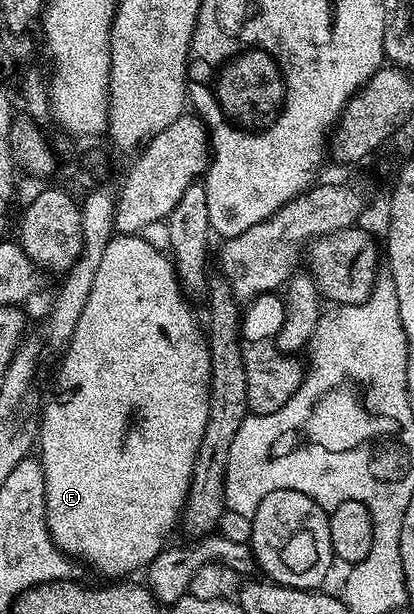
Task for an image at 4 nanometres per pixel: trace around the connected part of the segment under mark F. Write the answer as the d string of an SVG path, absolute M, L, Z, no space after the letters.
M118 234L107 245L99 273L95 273L95 282L91 284L91 297L87 297L87 305L83 305L83 313L79 313L79 325L69 338L68 347L64 348L62 355L65 356L57 371L57 392L50 397L45 412L39 415L39 458L45 478L45 523L57 548L70 557L90 563L99 574L109 575L105 577L132 576L129 575L132 571L148 568L152 559L165 550L165 538L172 533L173 526L178 526L181 512L185 510L199 441L203 441L203 429L207 429L209 420L211 357L206 332L202 324L201 327L197 324L196 313L189 308L190 300L183 294L172 258L155 244L141 238L145 237Z

